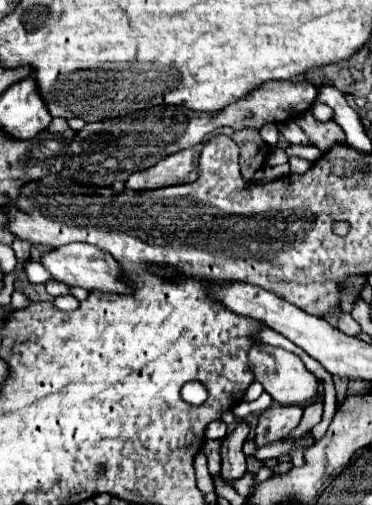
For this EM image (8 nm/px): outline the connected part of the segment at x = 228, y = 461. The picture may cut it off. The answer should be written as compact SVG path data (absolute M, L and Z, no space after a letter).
M242 423L236 427L232 435L228 435L222 443L222 471L220 479L232 485L246 473L246 457L242 453L242 445L248 437L248 427Z

